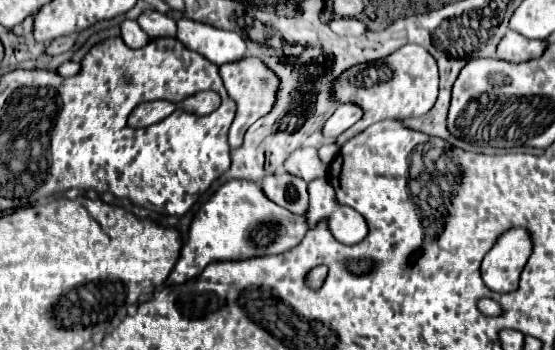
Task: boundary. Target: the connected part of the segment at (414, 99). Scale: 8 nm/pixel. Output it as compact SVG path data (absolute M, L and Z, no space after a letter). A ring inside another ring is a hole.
M406 44L392 52L382 60L374 60L368 64L358 64L346 70L334 86L336 100L340 104L354 102L364 108L364 116L356 122L350 130L346 130L338 138L338 146L342 146L348 138L356 136L364 128L380 120L404 120L404 118L418 118L424 116L436 102L438 96L438 66L436 60L418 44Z

